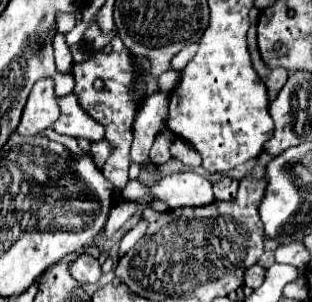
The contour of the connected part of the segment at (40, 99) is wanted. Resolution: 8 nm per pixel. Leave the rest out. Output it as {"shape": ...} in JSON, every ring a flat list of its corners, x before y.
{"shape":[[43,78,33,86,29,94,17,132,21,136,35,136,41,130,53,126,57,118,59,118,59,104,53,92,53,80]]}

